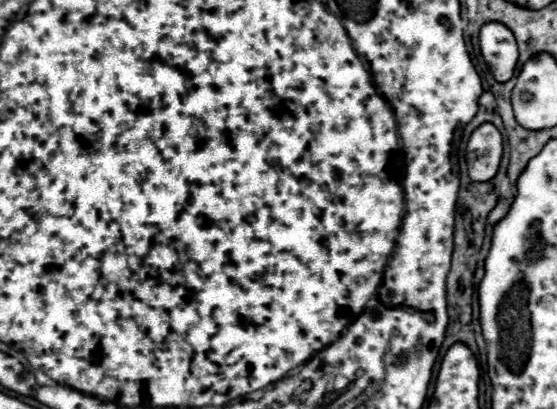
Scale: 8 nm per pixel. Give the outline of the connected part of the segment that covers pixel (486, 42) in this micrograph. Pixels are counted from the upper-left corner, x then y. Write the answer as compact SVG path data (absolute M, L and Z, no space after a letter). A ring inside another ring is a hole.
M486 23L480 29L480 49L498 83L504 83L514 75L518 47L508 27L502 23Z

